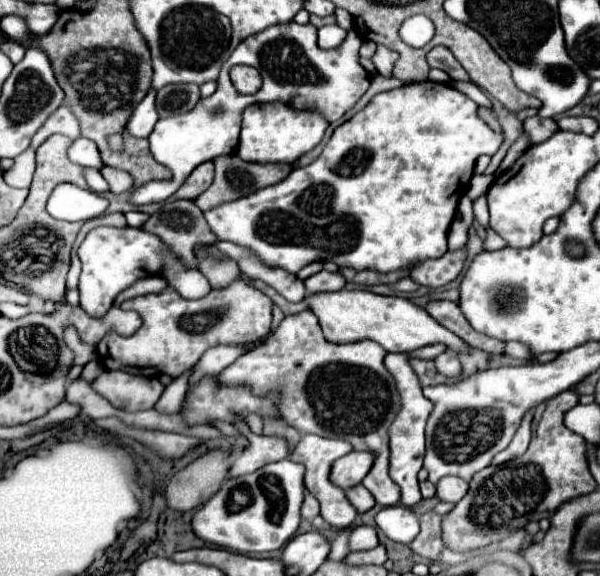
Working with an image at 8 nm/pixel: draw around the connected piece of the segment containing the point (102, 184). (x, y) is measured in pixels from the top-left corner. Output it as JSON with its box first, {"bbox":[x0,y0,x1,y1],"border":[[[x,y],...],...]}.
{"bbox":[83,168,110,193],"border":[[[86,168],[83,174],[86,182],[88,183],[88,186],[93,191],[102,193],[110,189],[100,170],[95,168]]]}

